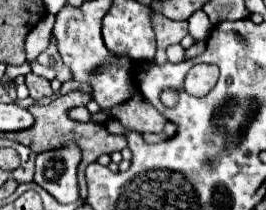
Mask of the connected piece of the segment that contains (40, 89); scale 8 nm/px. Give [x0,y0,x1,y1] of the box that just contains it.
[25,74,53,100]

